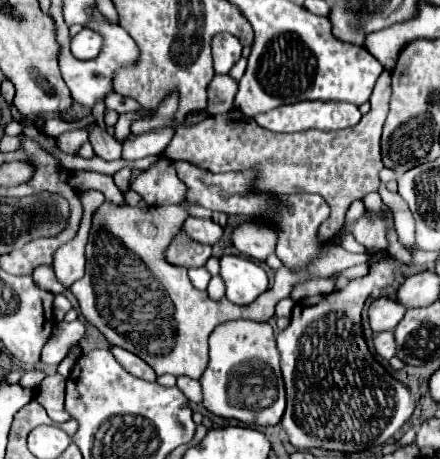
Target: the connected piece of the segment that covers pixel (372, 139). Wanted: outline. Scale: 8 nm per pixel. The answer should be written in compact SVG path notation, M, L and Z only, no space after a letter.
M384 71L378 77L374 93L370 97L370 111L356 123L354 127L342 131L300 131L300 133L272 133L256 125L252 117L244 117L238 109L232 109L224 115L206 117L194 125L178 123L174 119L176 99L170 95L158 109L156 115L144 121L132 123L132 135L140 135L152 129L172 127L174 137L162 153L170 161L188 161L200 169L210 173L228 173L228 171L244 171L256 169L254 191L268 195L292 195L292 193L318 193L326 199L332 213L326 223L322 223L324 241L334 237L342 225L344 215L352 201L362 199L364 195L378 191L380 177L378 173L384 169L380 155L380 135L382 125L388 115L390 101L390 73Z

